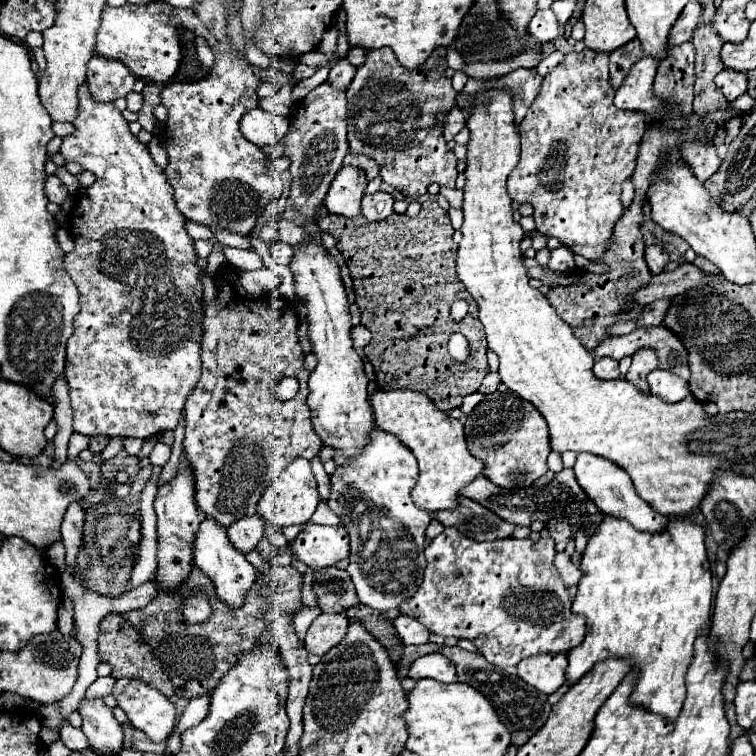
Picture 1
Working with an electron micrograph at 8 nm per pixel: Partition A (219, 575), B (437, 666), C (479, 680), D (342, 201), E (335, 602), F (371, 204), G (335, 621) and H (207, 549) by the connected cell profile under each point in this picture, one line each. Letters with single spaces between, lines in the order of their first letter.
A H
B
C
D
E
F
G

